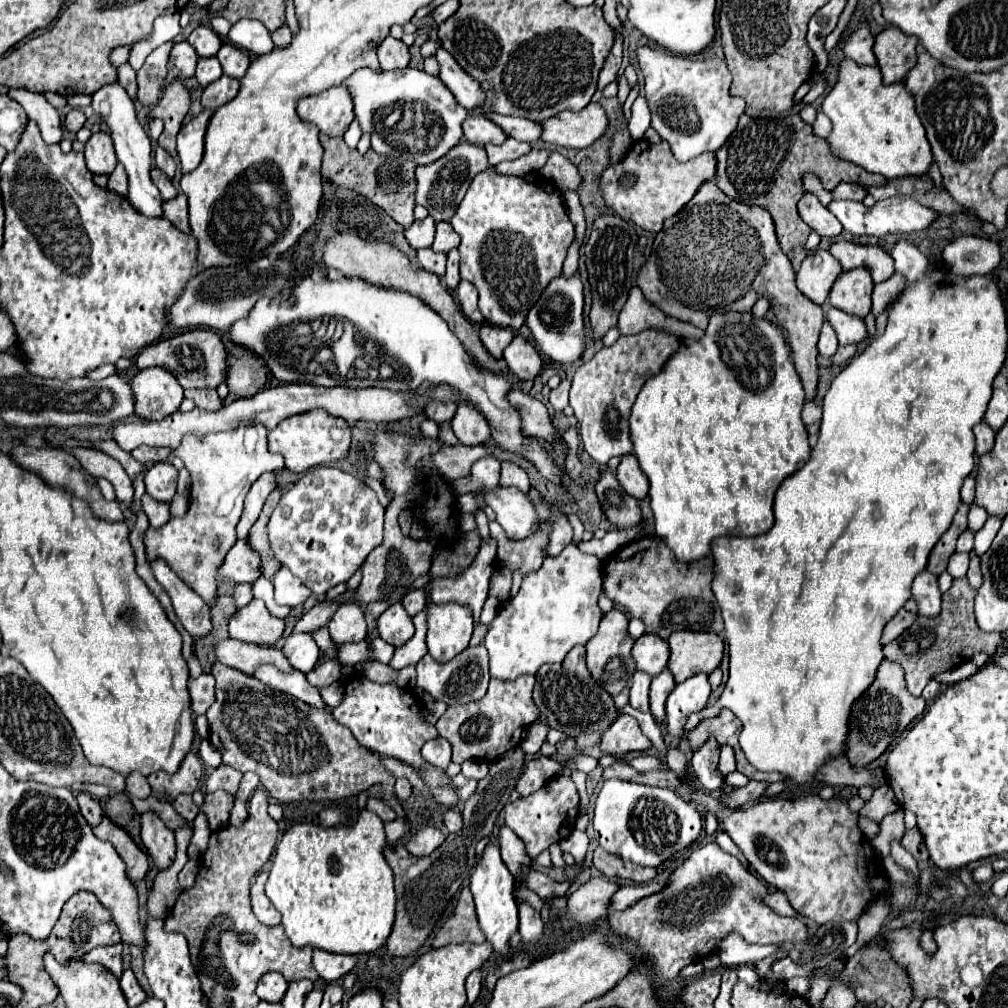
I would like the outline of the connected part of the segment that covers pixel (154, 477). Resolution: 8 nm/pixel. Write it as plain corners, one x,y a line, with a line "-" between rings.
156,463
150,467
150,471
146,473
146,493
150,497
154,497
156,501
172,501
174,493
176,493
176,477
178,471
174,469
172,463

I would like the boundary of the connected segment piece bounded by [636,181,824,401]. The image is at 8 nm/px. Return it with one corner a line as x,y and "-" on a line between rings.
706,181
678,215
664,221
664,229
656,235
648,261
638,271
636,285
668,317
700,329
708,325
708,317
714,313
744,313
752,309
758,297
768,297
778,325
786,331
792,347
792,359
800,373
806,401
812,401
818,385
816,343
824,311
798,291
794,277
796,273
778,245
768,211
732,203
714,181

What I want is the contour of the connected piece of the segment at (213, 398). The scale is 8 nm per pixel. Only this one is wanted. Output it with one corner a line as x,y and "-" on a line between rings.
186,389
184,397
190,397
192,401
196,401
200,409
206,409
206,411
220,411
224,405
216,389

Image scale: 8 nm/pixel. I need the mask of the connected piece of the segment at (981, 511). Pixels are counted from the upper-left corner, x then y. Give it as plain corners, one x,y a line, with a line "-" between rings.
972,503
968,513
968,527
974,532
979,531
985,524
988,514
983,507

